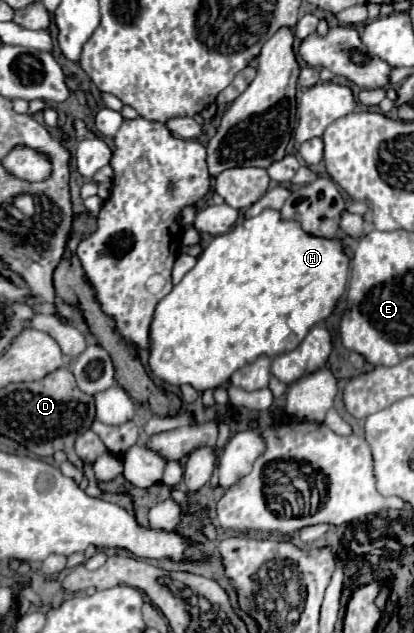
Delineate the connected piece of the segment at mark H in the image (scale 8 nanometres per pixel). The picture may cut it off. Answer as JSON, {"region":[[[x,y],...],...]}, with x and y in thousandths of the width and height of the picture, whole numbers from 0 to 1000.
{"region":[[[638,332],[633,338],[599,344],[599,348],[580,348],[560,363],[551,363],[546,370],[517,373],[512,382],[493,392],[493,398],[478,404],[478,417],[440,439],[435,449],[425,449],[415,455],[415,461],[377,483],[377,496],[372,496],[372,509],[367,509],[367,521],[362,521],[362,585],[372,588],[372,594],[391,597],[406,607],[435,610],[435,607],[464,607],[478,619],[488,619],[493,613],[522,613],[522,610],[546,610],[560,588],[585,581],[589,575],[614,572],[623,562],[643,559],[643,562],[667,562],[667,559],[686,559],[710,553],[710,547],[720,547],[720,540],[729,540],[729,534],[744,528],[744,521],[792,502],[802,496],[802,490],[812,487],[812,477],[821,474],[821,468],[836,458],[836,445],[841,445],[841,433],[845,433],[845,408],[831,398],[831,385],[821,376],[773,376],[773,373],[749,373],[744,367],[729,363],[725,351],[715,348],[686,348],[676,341],[671,332]]]}

